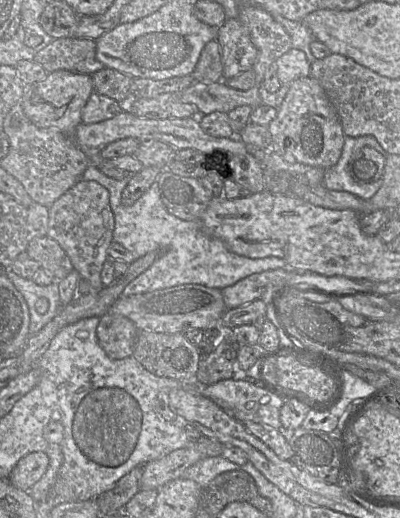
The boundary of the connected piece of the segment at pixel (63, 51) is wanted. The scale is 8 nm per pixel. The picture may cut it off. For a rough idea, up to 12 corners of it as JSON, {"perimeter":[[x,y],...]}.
{"perimeter":[[56,38],[33,61],[48,73],[105,68],[96,41]]}

